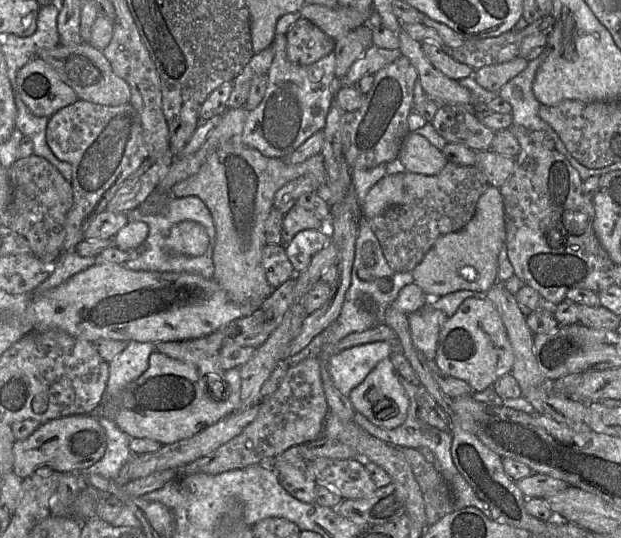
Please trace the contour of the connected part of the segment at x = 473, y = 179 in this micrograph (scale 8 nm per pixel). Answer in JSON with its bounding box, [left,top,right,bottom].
[367,161,489,272]

